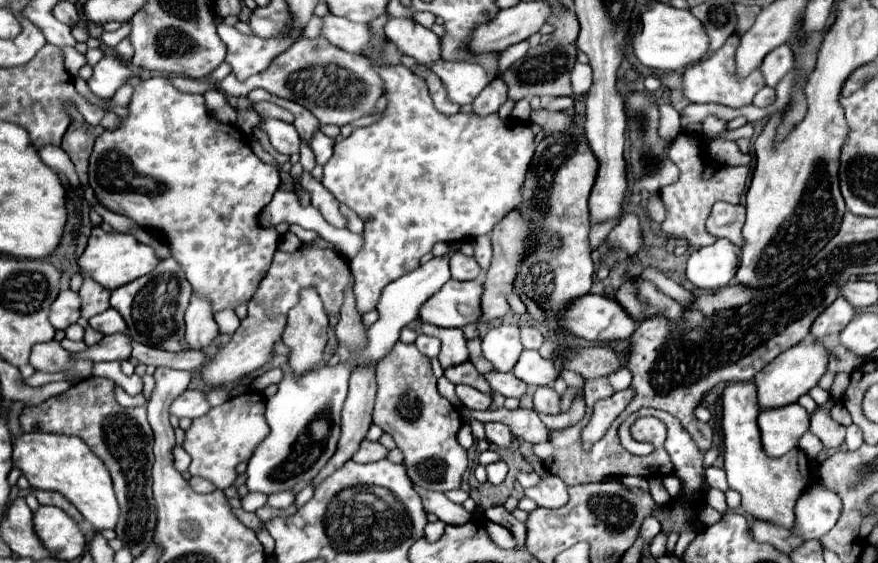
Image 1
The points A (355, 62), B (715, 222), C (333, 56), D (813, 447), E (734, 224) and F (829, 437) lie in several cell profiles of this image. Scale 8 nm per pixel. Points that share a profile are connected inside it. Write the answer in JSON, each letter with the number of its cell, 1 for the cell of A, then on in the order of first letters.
{"A":1,"B":2,"C":1,"D":3,"E":2,"F":4}

